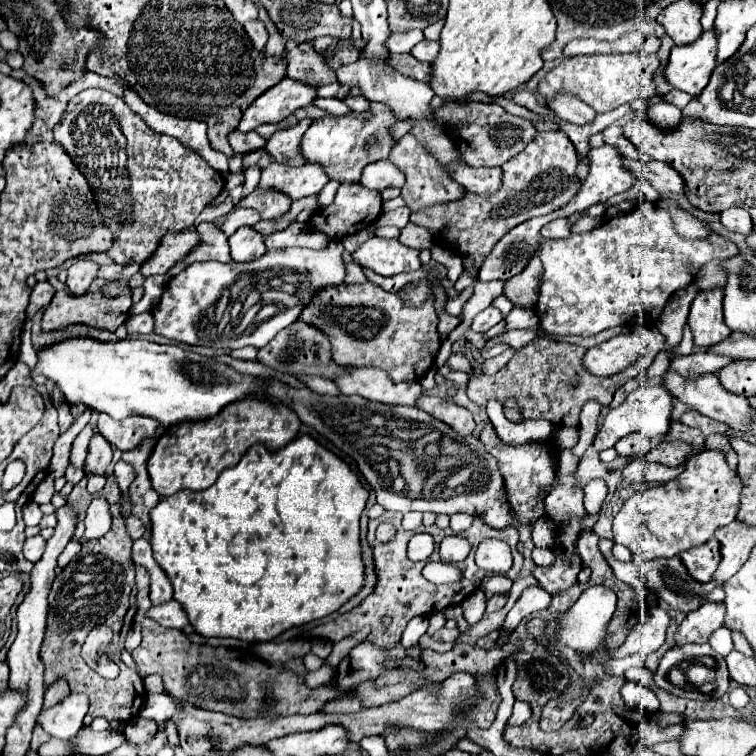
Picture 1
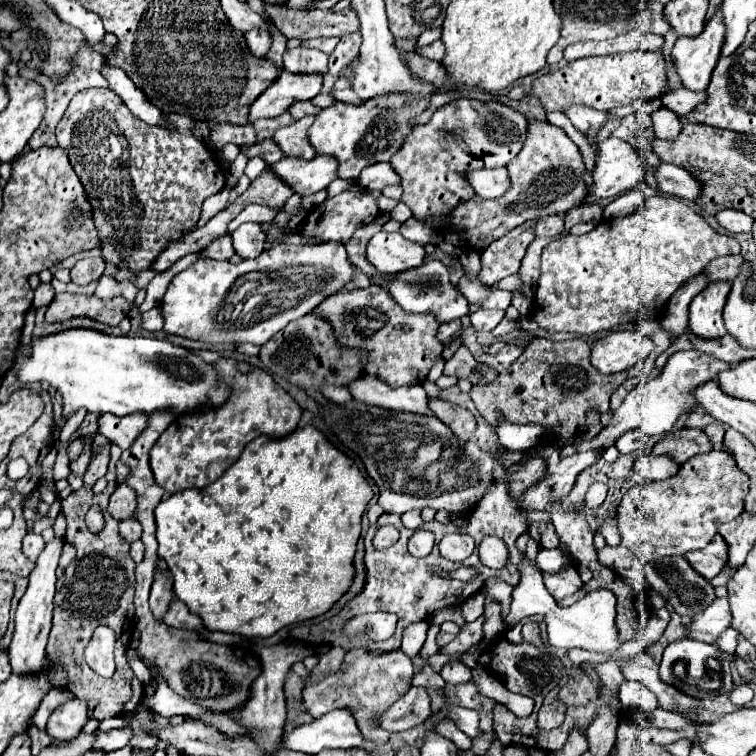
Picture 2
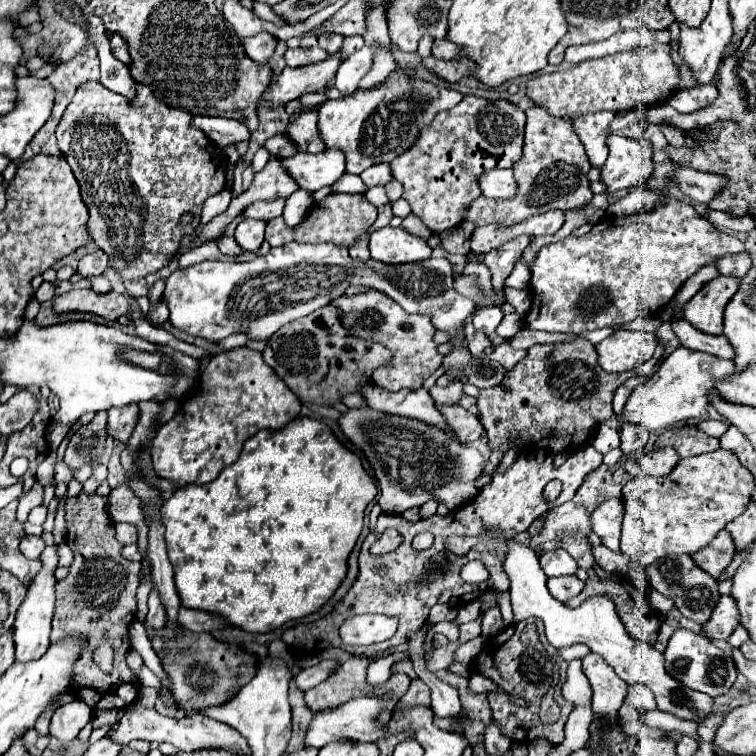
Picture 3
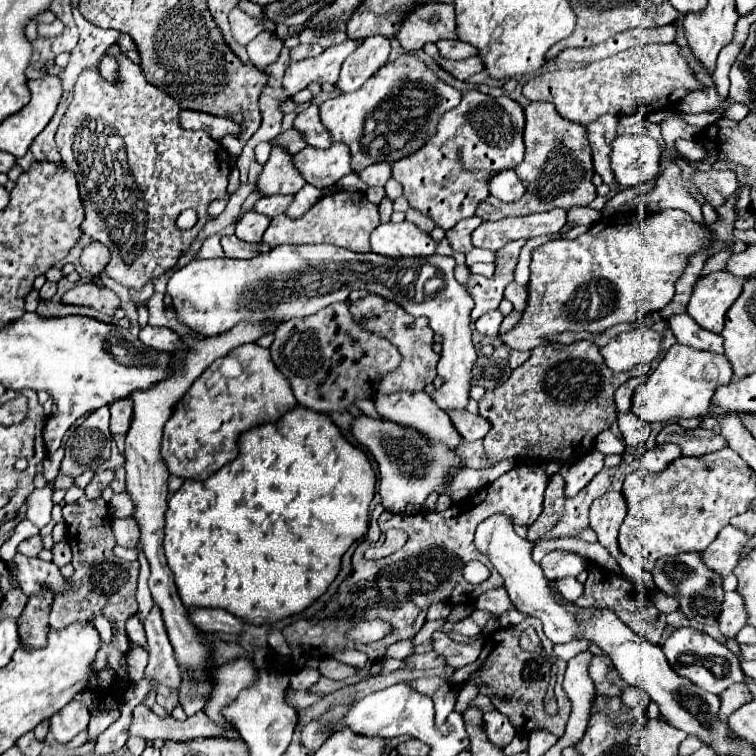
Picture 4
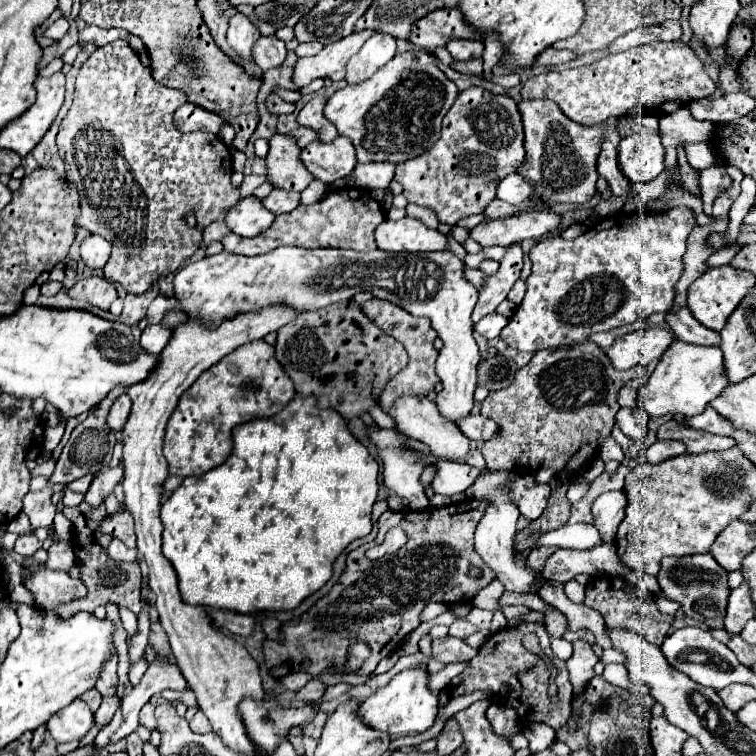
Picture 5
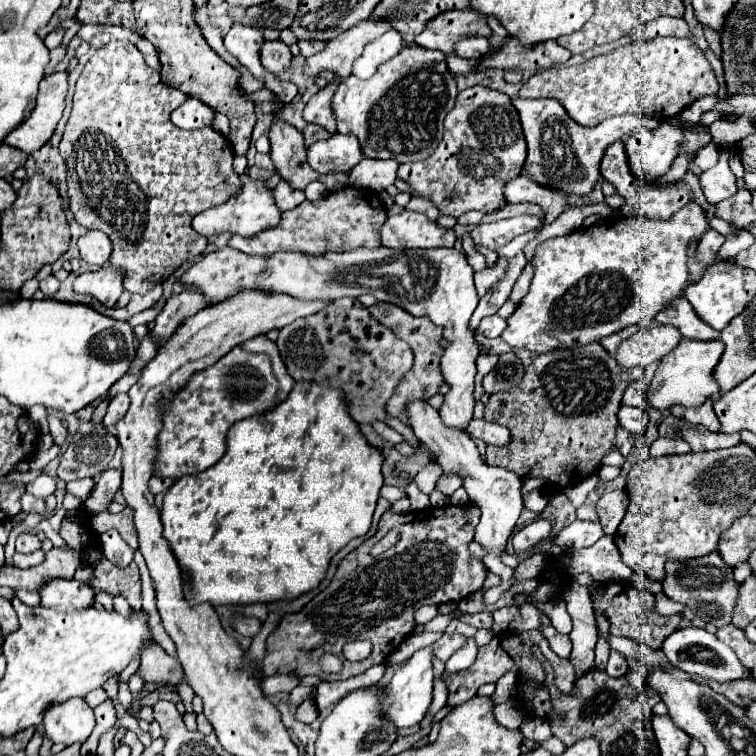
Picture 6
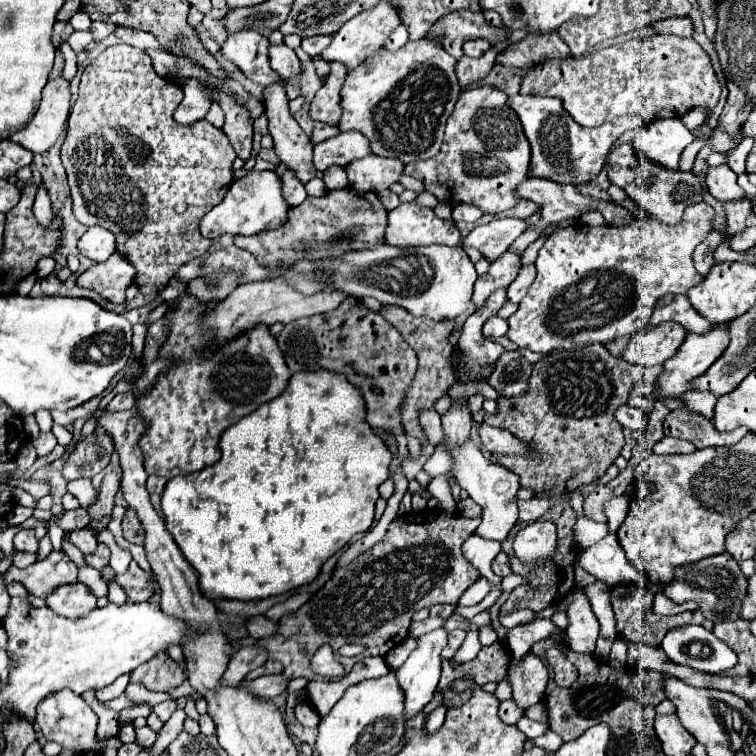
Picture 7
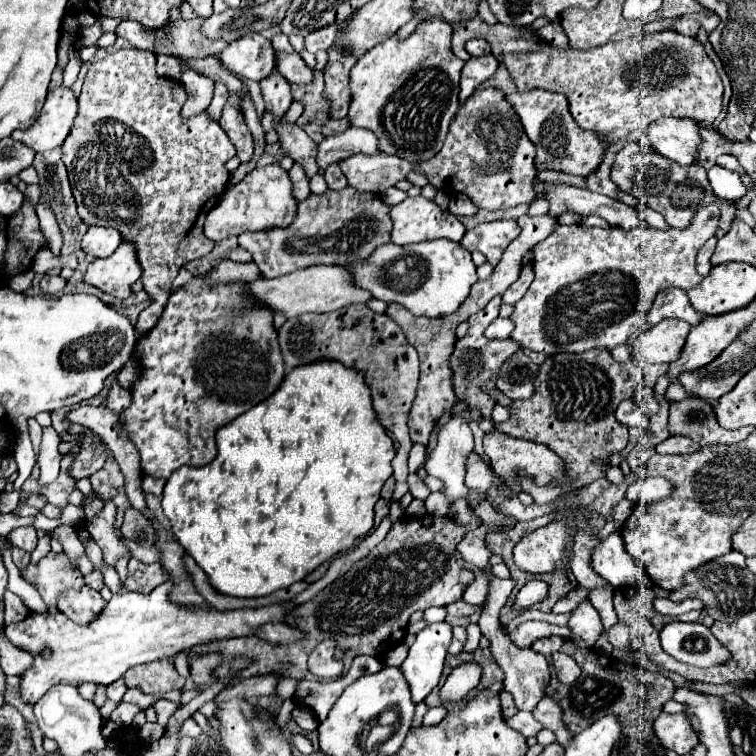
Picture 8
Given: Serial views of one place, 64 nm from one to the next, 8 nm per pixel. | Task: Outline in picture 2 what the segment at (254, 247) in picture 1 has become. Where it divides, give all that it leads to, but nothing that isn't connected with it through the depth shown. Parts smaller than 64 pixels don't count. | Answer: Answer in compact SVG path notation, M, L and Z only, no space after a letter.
M242 224L234 230L234 252L242 258L242 260L250 260L262 254L264 250L264 242L266 236L260 230L260 224Z

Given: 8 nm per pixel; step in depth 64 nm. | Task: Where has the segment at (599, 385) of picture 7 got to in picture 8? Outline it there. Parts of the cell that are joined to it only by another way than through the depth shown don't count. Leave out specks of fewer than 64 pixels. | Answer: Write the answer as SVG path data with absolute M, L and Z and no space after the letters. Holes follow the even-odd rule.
M604 348L580 354L554 354L540 364L534 394L528 400L514 400L508 408L510 418L502 424L494 422L494 428L558 452L568 476L574 478L566 482L566 488L576 490L605 476L604 467L596 464L597 460L609 464L612 454L626 448L628 428L614 418L614 412L622 400L632 398L634 390L634 364L616 362ZM524 478L522 480L522 490L524 492L528 492L530 496L534 496L534 502L538 502L538 504L548 504L548 502L552 502L556 496L560 496L564 490L562 488L554 488L554 486L536 486L532 480L528 480L528 478Z

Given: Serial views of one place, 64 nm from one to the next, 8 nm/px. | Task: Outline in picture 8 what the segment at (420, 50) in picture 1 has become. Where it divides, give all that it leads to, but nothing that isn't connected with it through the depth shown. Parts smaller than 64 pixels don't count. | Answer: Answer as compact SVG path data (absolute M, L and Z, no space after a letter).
M468 40L466 42L466 52L470 56L484 56L490 52L490 44L484 40Z

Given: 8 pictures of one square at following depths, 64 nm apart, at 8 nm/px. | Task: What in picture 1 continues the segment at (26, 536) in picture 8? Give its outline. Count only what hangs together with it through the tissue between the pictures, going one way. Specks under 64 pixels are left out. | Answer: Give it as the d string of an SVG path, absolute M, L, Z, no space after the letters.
M34 536L34 538L26 538L24 542L24 558L30 562L38 562L44 554L44 546L46 540L42 536Z

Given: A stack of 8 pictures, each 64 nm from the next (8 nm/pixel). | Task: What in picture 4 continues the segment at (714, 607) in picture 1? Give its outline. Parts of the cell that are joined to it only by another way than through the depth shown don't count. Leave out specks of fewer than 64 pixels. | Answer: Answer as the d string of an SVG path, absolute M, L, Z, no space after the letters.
M726 592L724 602L718 614L718 628L724 638L734 638L736 632L746 624L744 616L744 600L740 600L738 592Z

